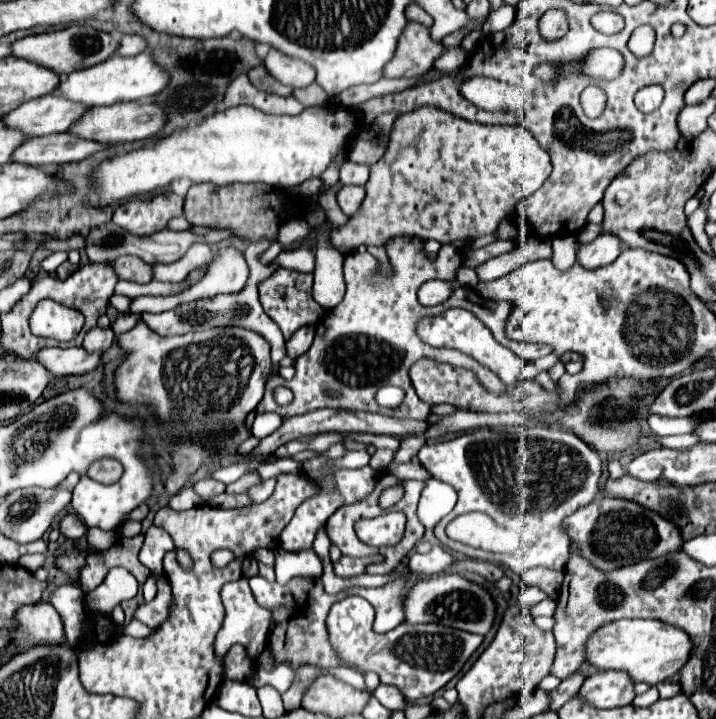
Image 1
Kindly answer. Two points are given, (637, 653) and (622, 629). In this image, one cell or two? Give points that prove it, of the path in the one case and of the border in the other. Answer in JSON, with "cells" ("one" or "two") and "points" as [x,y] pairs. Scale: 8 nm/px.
{"cells":"one","points":[[627,642]]}

